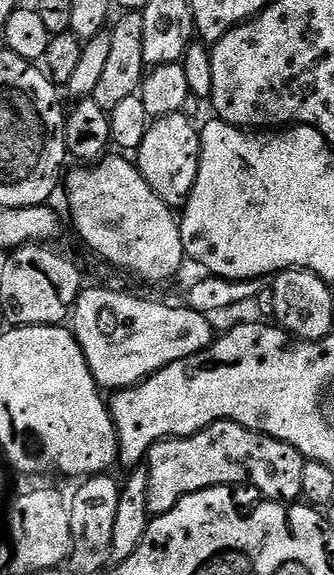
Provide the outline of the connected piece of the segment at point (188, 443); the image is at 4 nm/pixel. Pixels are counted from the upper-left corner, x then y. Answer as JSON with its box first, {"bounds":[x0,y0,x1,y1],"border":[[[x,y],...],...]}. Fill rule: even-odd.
{"bounds":[147,420,307,517],"border":[[[221,420],[209,424],[191,436],[180,436],[173,440],[162,440],[152,445],[148,457],[147,510],[151,517],[163,516],[176,502],[188,494],[196,494],[209,488],[224,488],[234,484],[251,484],[258,492],[263,492],[270,502],[294,502],[302,495],[304,468],[307,459],[292,446],[280,442],[262,432],[253,432],[231,420]]]}

